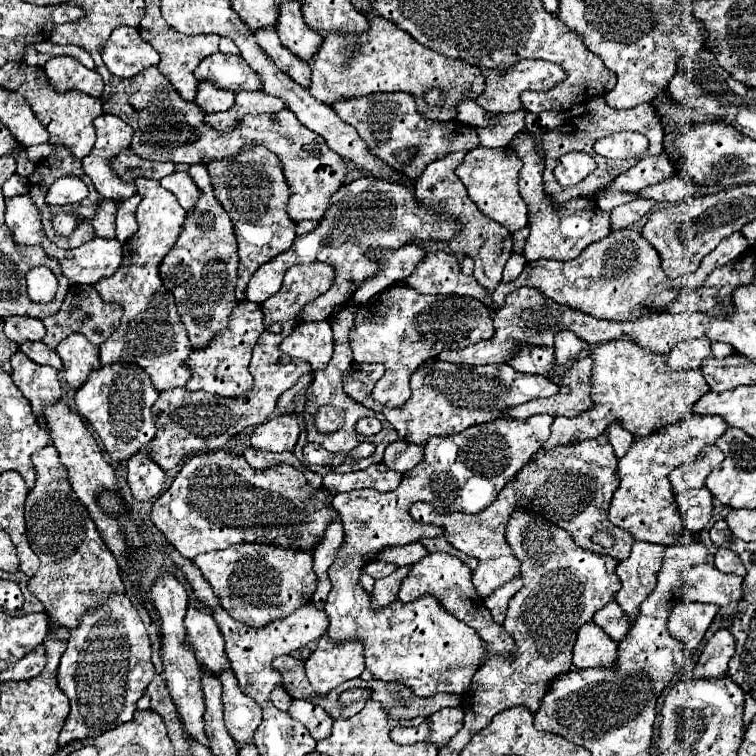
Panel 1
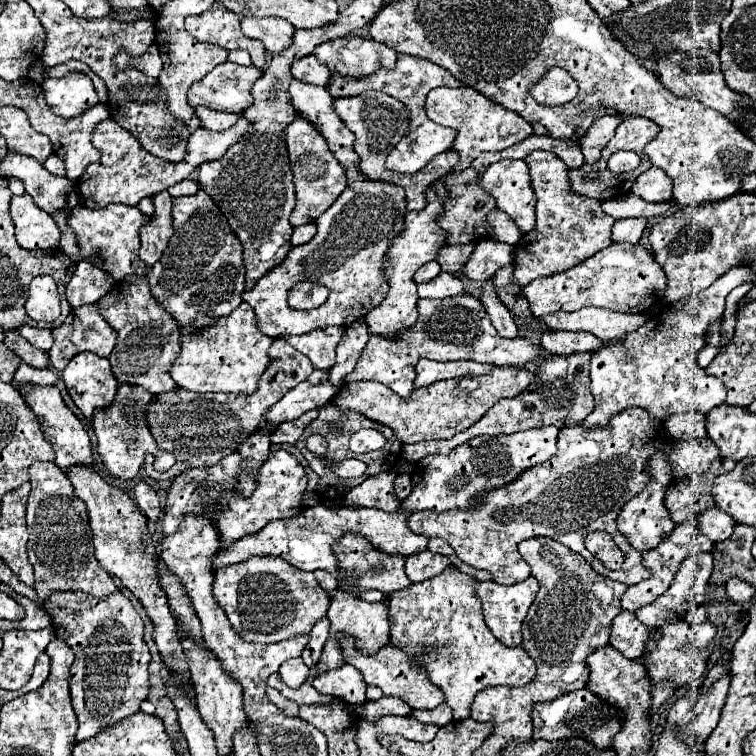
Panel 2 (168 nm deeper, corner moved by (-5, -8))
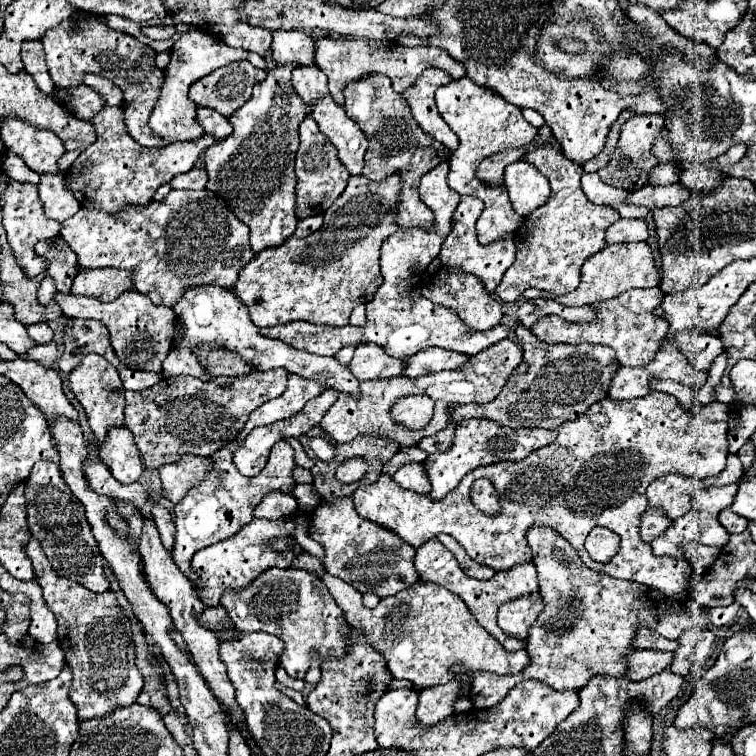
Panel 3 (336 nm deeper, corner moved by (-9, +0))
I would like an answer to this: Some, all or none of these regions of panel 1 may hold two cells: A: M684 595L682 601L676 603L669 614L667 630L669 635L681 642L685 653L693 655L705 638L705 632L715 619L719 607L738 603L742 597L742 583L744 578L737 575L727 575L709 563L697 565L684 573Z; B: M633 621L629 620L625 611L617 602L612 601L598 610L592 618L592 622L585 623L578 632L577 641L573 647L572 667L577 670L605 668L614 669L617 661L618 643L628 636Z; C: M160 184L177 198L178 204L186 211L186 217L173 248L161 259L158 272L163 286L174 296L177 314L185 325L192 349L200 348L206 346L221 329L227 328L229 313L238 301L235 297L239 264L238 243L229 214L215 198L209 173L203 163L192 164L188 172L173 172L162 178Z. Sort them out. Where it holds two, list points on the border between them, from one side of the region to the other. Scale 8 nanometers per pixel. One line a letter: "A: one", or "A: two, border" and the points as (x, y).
A: two, border (682, 601), (714, 603), (718, 607)
B: two, border (592, 622), (596, 623), (617, 643)
C: two, border (188, 172), (187, 174), (198, 189), (199, 194), (196, 202), (186, 211)

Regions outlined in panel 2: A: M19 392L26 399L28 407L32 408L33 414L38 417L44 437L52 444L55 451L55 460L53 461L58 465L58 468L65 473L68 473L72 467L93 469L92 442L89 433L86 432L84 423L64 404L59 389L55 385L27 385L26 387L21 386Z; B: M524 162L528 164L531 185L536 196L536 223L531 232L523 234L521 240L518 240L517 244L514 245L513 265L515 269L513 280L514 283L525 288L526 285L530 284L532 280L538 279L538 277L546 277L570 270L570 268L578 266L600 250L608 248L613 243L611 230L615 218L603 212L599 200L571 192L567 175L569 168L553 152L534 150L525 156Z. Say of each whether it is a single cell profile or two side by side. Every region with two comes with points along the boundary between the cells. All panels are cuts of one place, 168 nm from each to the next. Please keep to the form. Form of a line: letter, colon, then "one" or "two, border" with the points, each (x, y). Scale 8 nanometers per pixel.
A: one
B: one

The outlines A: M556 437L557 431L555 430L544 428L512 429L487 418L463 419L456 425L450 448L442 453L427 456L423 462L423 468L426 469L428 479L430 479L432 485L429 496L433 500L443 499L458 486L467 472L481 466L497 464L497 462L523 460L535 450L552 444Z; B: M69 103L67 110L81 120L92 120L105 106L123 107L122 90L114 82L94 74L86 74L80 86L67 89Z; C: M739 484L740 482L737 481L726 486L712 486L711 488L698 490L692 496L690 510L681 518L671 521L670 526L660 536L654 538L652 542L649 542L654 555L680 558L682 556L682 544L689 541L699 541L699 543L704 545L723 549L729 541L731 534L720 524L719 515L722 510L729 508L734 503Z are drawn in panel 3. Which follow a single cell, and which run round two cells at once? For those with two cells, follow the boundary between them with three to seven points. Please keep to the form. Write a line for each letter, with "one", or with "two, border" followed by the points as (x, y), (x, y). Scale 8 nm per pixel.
A: one
B: two, border (83, 83), (91, 87), (105, 105)
C: one

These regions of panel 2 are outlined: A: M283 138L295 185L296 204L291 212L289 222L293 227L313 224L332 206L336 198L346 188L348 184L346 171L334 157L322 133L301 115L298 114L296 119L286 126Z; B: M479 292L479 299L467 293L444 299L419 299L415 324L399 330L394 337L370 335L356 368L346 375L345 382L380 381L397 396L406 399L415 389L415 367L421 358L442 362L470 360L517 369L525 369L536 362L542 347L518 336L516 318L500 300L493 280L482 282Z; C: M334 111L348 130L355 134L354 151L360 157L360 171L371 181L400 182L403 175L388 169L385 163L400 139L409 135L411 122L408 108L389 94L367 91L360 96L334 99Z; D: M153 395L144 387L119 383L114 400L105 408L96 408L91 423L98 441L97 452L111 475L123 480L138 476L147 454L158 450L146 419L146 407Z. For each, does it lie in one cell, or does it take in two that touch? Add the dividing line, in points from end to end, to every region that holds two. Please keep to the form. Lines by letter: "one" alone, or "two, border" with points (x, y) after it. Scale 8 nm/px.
A: one
B: two, border (479, 299), (493, 327), (504, 337), (517, 337)
C: one
D: one

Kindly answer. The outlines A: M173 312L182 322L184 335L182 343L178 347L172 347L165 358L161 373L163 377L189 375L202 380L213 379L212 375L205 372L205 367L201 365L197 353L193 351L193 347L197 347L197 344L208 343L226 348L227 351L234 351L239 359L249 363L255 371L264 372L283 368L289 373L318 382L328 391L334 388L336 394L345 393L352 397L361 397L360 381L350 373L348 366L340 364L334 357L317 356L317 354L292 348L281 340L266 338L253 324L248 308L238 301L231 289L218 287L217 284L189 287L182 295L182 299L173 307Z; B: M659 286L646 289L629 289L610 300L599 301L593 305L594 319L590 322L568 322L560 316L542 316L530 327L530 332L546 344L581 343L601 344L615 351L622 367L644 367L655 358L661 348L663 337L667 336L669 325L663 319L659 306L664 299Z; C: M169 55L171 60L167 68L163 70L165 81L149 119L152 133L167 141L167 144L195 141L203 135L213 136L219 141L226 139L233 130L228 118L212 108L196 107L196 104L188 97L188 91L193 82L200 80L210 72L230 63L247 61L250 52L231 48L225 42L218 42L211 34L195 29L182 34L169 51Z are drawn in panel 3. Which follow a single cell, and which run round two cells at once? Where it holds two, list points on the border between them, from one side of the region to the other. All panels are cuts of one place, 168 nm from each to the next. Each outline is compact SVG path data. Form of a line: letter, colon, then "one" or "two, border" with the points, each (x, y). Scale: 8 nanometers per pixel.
A: one
B: one
C: two, border (197, 107), (195, 120), (202, 128), (204, 134)

